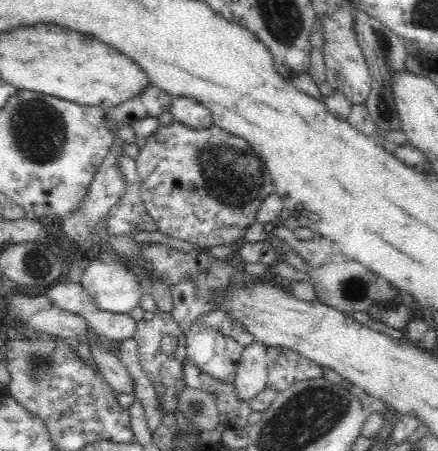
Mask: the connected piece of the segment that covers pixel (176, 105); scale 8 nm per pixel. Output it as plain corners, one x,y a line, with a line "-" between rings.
174,96
168,111
174,120
192,128
207,129
215,124
211,111
205,105
186,96

